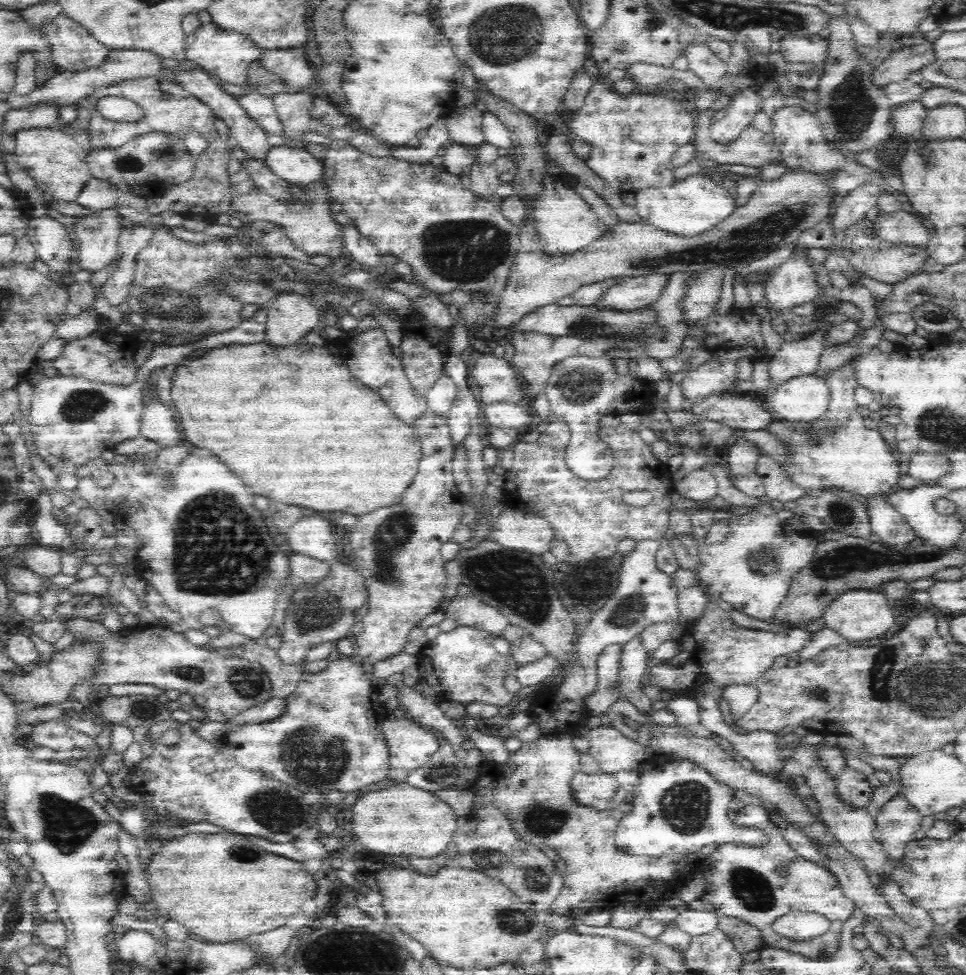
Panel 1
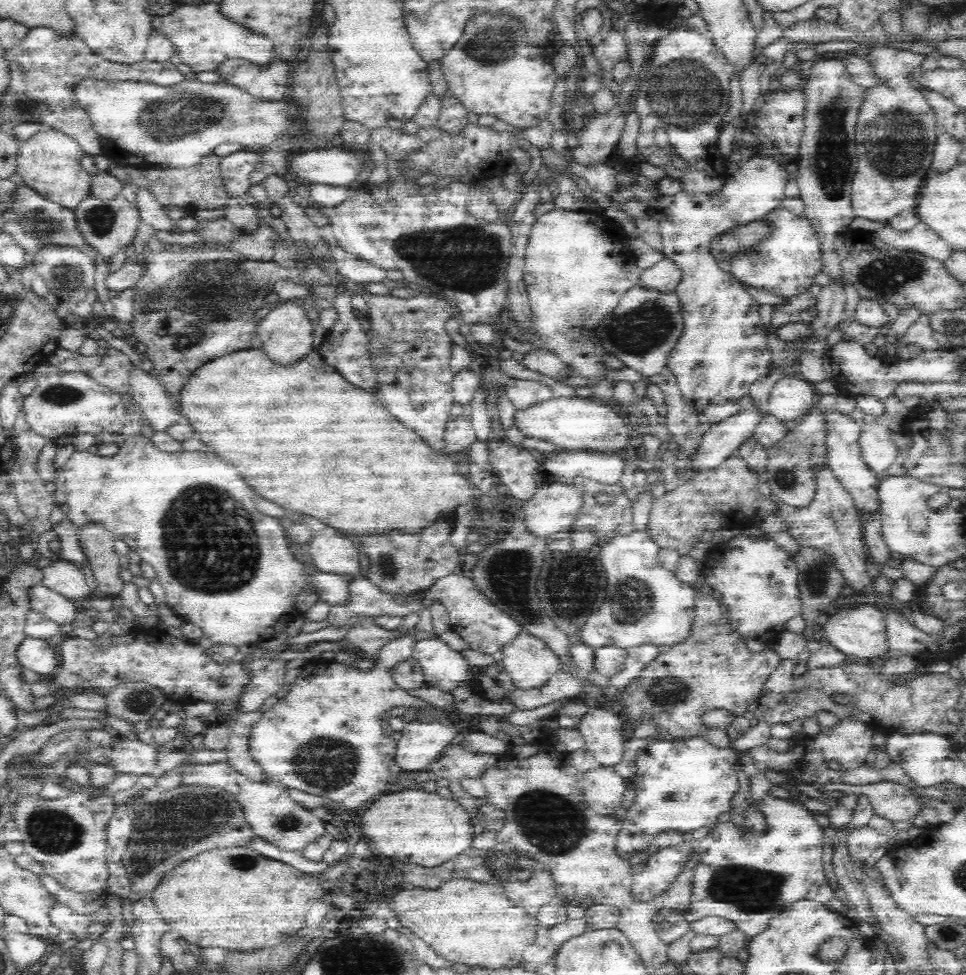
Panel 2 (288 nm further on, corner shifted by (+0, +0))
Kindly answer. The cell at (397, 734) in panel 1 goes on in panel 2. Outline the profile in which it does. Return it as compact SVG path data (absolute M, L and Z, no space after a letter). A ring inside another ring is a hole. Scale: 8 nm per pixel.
M408 722L406 728L396 736L398 744L394 764L404 776L426 772L446 754L456 734L456 728L448 728L438 722Z

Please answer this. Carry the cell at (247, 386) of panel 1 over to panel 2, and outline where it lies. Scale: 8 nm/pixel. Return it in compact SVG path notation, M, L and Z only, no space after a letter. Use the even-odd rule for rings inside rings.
M252 348L252 350L236 350L230 354L224 354L222 358L216 358L212 362L206 362L204 366L196 368L186 380L184 386L178 394L178 412L182 414L182 420L188 422L194 430L194 434L198 434L198 438L212 446L214 452L224 458L228 464L232 464L240 478L246 480L246 484L262 498L282 506L284 510L292 510L292 512L302 512L308 514L312 518L322 520L322 524L330 526L332 530L340 532L340 534L348 534L348 536L362 536L364 530L404 530L404 528L412 528L420 530L422 526L426 528L428 522L432 522L432 518L436 518L436 514L446 512L446 510L454 510L460 504L466 504L468 500L472 500L472 492L474 486L468 482L468 478L460 476L452 464L450 458L440 458L438 454L432 454L432 450L428 448L428 444L424 444L424 440L418 438L416 432L412 432L412 428L406 428L404 424L400 424L378 400L372 392L360 390L356 386L352 386L348 380L342 378L340 372L334 370L334 366L330 366L324 360L324 354L320 350L310 350L304 358L300 358L300 362L292 364L292 366L282 366L282 364L274 364L272 358L262 350L262 348Z

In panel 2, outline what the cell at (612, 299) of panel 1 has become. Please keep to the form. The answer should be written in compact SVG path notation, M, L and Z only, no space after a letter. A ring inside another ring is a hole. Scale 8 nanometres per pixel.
M660 256L660 260L656 264L642 270L638 288L654 290L660 294L674 294L678 282L680 282L680 270L676 268L676 264L672 260Z

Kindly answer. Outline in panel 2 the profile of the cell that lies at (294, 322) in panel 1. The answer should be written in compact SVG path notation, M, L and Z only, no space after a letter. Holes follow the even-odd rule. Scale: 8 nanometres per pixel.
M288 300L284 304L278 304L278 308L268 310L268 314L260 320L256 328L256 336L262 342L262 350L272 358L272 362L296 362L296 358L300 360L310 350L314 350L314 330L316 326L312 326L312 322L308 320L306 308L300 308L296 302Z

